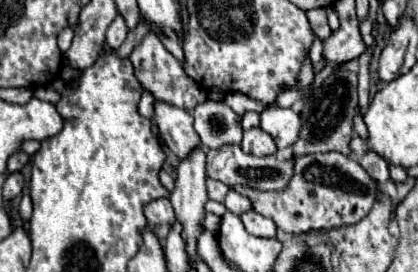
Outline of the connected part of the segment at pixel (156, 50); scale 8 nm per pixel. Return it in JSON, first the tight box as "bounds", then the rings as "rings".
{"bounds":[130,33,208,109],"rings":[[[148,33],[144,35],[144,39],[134,47],[130,61],[134,65],[136,77],[142,83],[144,89],[152,91],[152,95],[156,97],[156,101],[164,101],[164,103],[172,103],[176,107],[184,107],[184,109],[194,109],[198,103],[204,103],[208,99],[204,87],[200,87],[194,79],[190,79],[184,69],[180,67],[178,59],[166,51],[166,47],[160,43],[158,35]]]}

